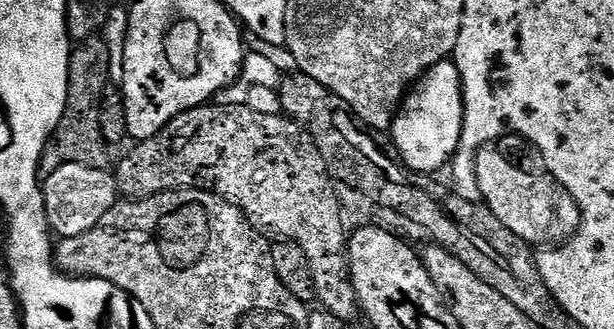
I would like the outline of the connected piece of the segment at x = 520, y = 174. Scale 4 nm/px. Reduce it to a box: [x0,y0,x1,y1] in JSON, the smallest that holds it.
[475,134,581,248]

